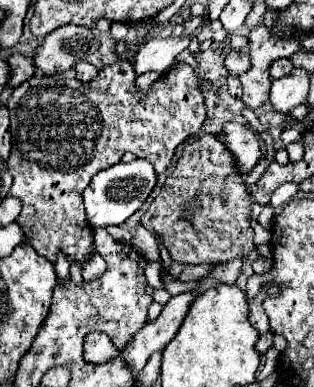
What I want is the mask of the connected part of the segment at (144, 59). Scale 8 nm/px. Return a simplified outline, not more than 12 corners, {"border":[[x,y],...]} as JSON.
{"border":[[197,35],[151,39],[135,57],[135,73],[167,71]]}

